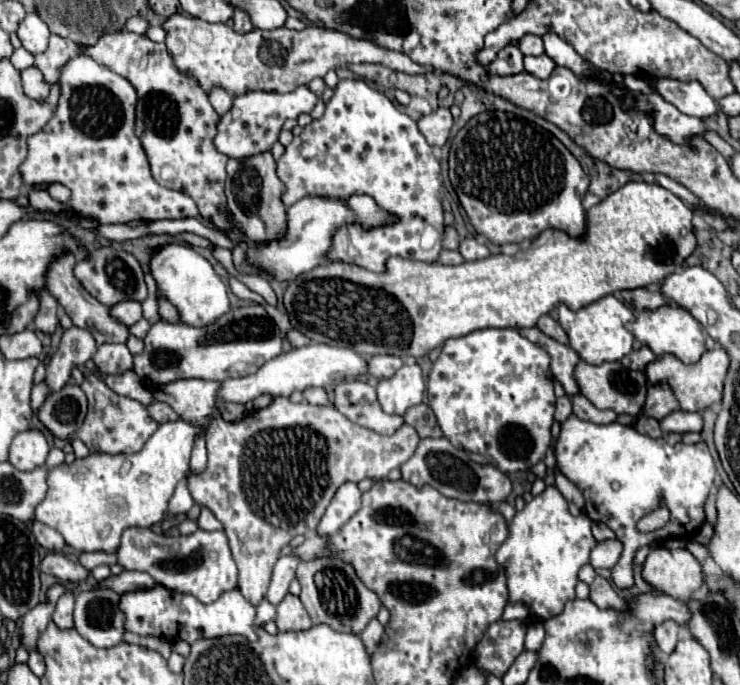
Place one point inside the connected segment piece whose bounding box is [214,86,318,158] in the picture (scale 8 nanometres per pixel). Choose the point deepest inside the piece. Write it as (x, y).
(252, 125)

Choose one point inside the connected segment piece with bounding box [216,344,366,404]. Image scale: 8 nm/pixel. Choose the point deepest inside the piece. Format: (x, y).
(317, 365)

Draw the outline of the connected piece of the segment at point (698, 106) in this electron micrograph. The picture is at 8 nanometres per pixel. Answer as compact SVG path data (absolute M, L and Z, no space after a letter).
M662 78L652 82L654 88L658 88L658 94L674 104L680 112L698 116L698 118L710 118L718 112L716 100L708 96L704 86L700 82L682 82L672 78Z

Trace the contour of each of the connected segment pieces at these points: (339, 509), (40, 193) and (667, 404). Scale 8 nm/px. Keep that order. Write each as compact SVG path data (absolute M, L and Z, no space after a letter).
M352 482L342 484L318 524L318 534L330 536L338 532L360 510L360 496L362 492L358 490L356 484Z
M30 188L28 200L30 200L30 206L34 206L34 208L38 208L38 210L58 212L58 208L66 208L66 206L68 206L68 204L62 204L62 202L52 200L46 190L38 190L38 188Z
M660 382L648 388L648 398L646 398L646 416L652 416L656 420L662 420L670 412L678 410L678 400L674 398L674 392L668 384Z

